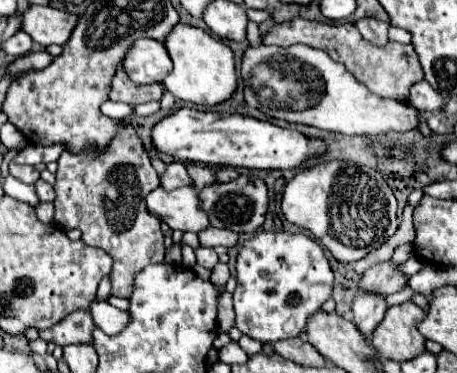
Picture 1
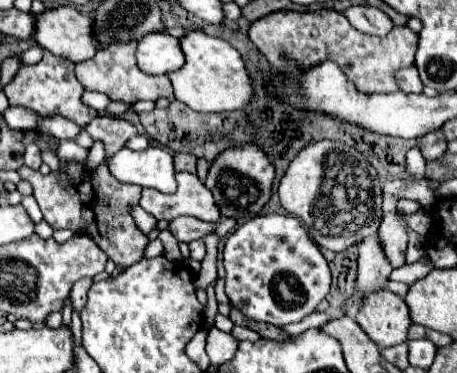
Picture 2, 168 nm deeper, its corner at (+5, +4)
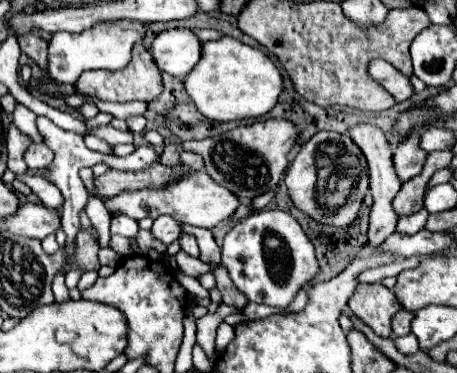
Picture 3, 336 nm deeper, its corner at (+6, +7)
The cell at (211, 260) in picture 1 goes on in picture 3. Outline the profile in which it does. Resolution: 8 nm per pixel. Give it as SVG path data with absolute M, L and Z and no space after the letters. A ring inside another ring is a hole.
M182 234L180 236L180 248L186 252L186 254L190 254L190 256L200 256L200 250L198 250L198 244L196 244L196 238L194 236L190 236L190 234Z

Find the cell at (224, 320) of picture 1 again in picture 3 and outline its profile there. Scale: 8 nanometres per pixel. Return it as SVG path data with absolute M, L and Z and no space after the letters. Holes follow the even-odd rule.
M178 252L176 254L176 262L178 262L178 268L184 274L188 274L188 276L198 276L202 272L210 272L210 268L208 268L206 262L202 262L200 258L192 258L186 252Z

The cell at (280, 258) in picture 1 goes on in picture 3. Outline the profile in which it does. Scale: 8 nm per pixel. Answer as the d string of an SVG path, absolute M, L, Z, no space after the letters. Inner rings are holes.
M260 210L240 220L224 236L222 264L228 268L236 288L240 288L250 302L270 306L288 306L298 290L318 272L312 242L300 224L284 210Z

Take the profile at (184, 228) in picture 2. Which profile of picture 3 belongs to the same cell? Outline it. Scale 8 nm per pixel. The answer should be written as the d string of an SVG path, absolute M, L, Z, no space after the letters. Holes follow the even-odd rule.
M160 216L154 220L154 226L150 230L162 244L170 246L180 236L180 222L176 222L172 216Z

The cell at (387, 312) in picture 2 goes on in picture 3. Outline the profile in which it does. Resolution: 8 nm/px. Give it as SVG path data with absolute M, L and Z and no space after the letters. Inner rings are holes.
M358 284L352 298L348 300L348 308L364 322L368 324L378 336L390 336L392 334L392 316L402 310L402 304L396 300L394 292L376 284Z

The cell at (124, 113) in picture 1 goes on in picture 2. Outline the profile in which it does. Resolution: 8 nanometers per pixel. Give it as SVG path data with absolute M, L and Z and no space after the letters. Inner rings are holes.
M87 91L87 93L83 95L83 101L85 101L89 107L97 109L97 111L105 111L107 105L111 103L109 97L105 97L105 95L101 95L101 93L91 93L91 91Z

